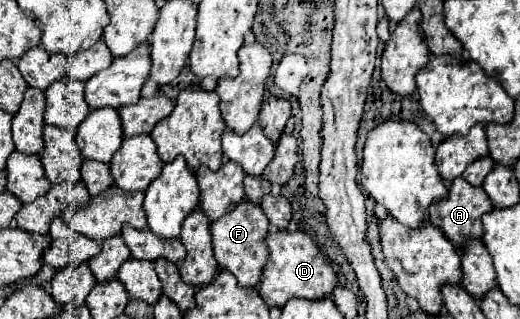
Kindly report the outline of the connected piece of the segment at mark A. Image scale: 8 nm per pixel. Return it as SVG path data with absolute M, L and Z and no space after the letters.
M461 176L455 178L449 186L449 194L443 200L437 200L431 204L429 208L429 222L433 222L435 226L439 226L445 236L457 246L461 248L465 244L465 240L471 238L481 238L483 234L483 226L481 226L481 216L485 212L489 212L493 208L489 196L485 194L485 190L481 186L469 186L469 182L465 182Z

